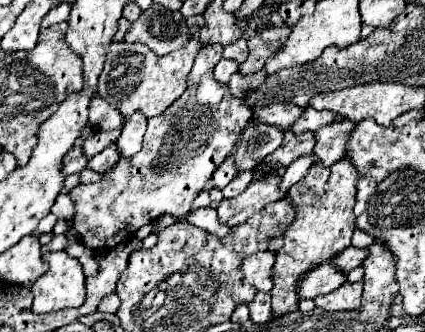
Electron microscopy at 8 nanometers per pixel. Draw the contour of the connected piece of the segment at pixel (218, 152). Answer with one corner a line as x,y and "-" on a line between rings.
219,44
203,46
191,68
185,96
173,102
165,110
165,114
149,120
143,148
131,158
121,158
119,164
115,164
113,172
105,176
101,182
89,184
89,186
79,184
75,190
71,190
69,196
75,202
73,228
77,230
77,234
81,236
87,248
93,248
93,250
113,248
121,240
133,236
141,226
151,224
163,214
173,214
179,218
185,216
191,210
191,202
197,198
197,194
205,190
205,184
211,180
215,168
235,150
237,142
241,140
241,132
247,128
253,112
249,112
249,108
241,104
241,98
235,98
229,92
227,84
221,84
215,80
213,68
221,60
221,56
223,56
223,46

